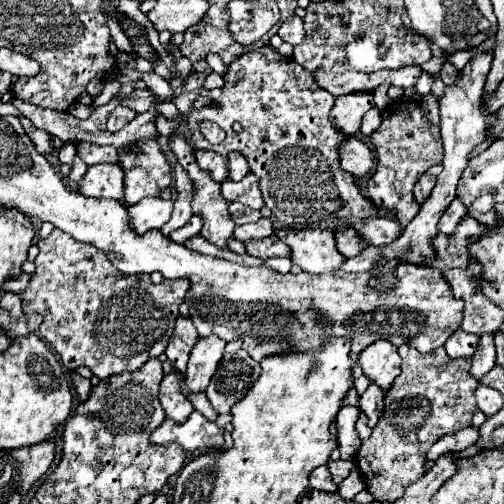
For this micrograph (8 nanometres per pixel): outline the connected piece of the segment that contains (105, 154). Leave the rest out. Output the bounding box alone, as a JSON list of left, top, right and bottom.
[78,144,118,166]

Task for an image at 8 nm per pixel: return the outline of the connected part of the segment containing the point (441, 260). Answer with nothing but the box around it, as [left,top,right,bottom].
[424,214,488,270]

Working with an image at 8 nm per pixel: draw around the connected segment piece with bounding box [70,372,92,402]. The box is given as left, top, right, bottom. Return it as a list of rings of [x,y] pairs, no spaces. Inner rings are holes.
[[[70,372],[70,376],[72,376],[72,382],[74,382],[74,388],[76,388],[76,392],[78,392],[80,400],[84,402],[84,400],[88,398],[88,394],[90,394],[90,388],[92,388],[90,380],[82,378],[82,376],[80,376],[80,374],[76,374],[76,372]]]

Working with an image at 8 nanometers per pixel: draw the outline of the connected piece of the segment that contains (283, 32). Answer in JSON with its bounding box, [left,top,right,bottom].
[278,16,305,46]

